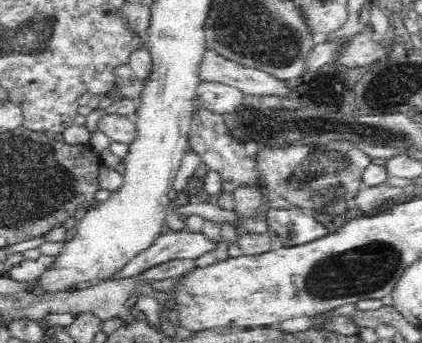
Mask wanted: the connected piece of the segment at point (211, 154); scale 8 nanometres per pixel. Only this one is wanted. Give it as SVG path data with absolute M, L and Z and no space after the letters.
M195 108L192 110L188 127L186 139L189 152L197 154L201 164L207 170L215 170L221 175L223 191L233 193L235 188L239 188L241 184L255 184L261 189L255 159L247 155L245 143L228 134L222 115L215 114L207 109Z

